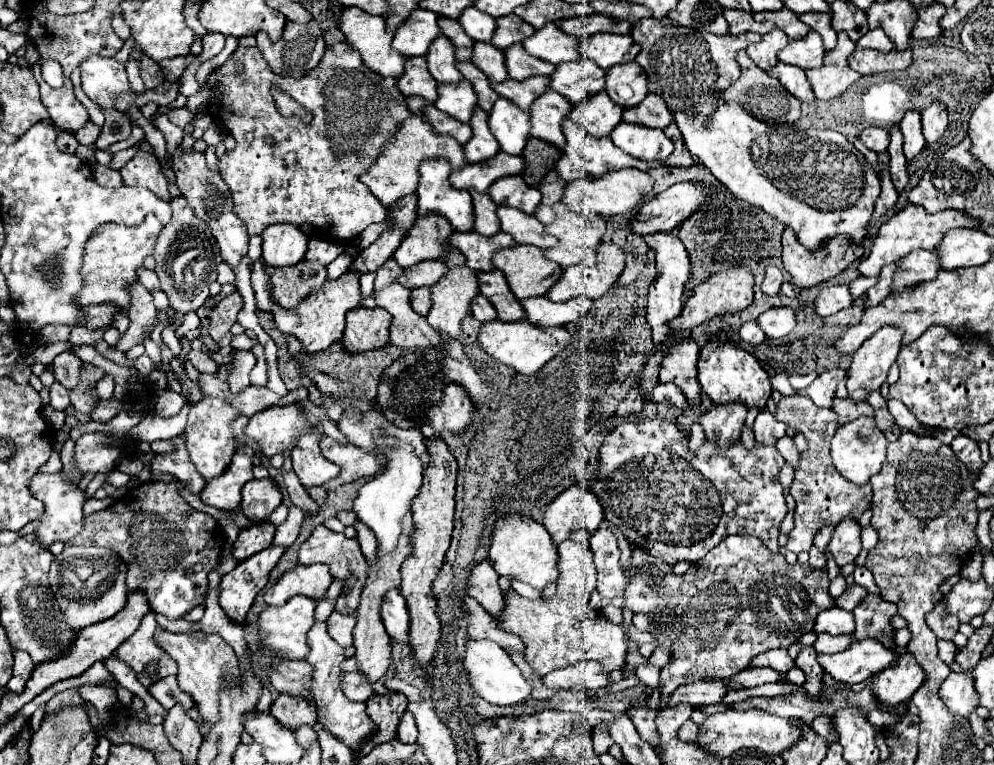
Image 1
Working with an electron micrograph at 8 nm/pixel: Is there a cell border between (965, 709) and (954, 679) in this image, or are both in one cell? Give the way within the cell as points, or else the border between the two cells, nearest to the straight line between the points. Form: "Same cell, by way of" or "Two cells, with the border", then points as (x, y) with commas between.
Same cell, by way of (957, 693)

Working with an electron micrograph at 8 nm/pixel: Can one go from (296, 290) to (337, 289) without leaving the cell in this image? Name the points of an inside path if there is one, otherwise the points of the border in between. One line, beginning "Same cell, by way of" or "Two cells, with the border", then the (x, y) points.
Two cells, with the border (265, 265), (264, 270), (268, 275), (270, 283), (271, 302), (285, 309), (297, 307), (310, 292), (321, 288), (328, 278)

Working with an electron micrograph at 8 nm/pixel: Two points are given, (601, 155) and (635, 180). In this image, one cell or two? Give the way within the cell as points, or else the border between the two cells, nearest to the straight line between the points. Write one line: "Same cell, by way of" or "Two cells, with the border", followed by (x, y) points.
Two cells, with the border (567, 183), (576, 181), (584, 176), (597, 178), (609, 171), (626, 169), (627, 167), (648, 172)

